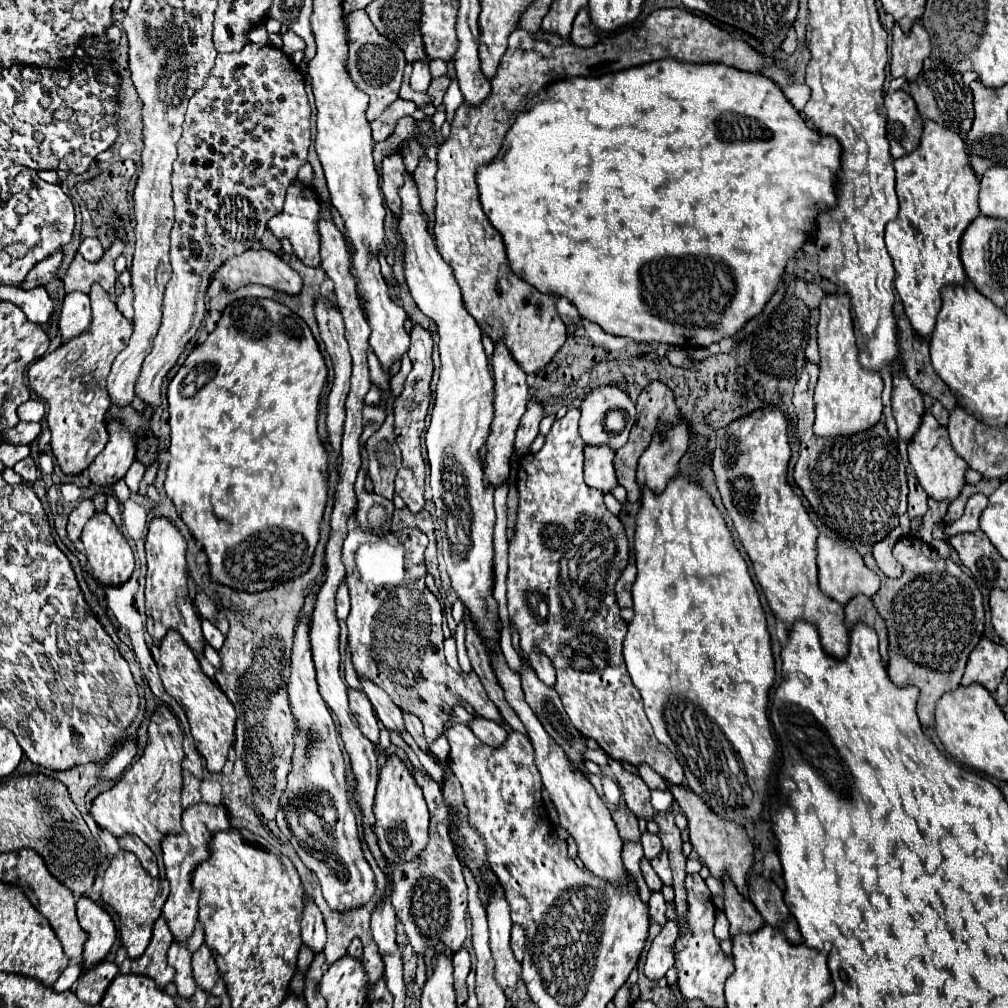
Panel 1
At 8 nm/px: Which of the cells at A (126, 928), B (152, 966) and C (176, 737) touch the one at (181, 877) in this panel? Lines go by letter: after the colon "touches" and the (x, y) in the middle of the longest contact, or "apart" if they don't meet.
A: touches (168, 895)
B: touches (168, 926)
C: touches (164, 838)

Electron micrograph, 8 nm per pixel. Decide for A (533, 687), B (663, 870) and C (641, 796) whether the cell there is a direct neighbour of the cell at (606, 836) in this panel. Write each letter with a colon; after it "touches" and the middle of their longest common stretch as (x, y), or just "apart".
A: touches (542, 724)
B: apart
C: apart

